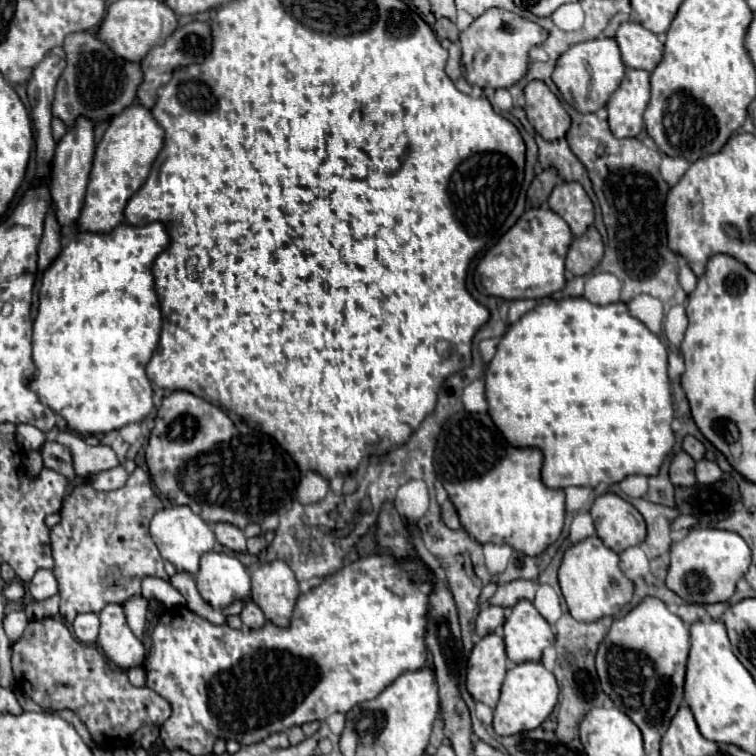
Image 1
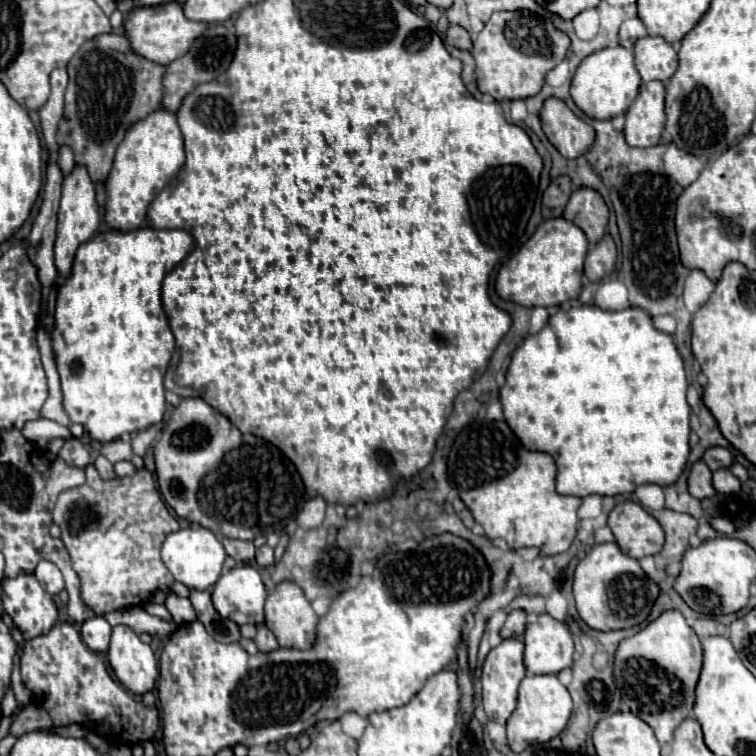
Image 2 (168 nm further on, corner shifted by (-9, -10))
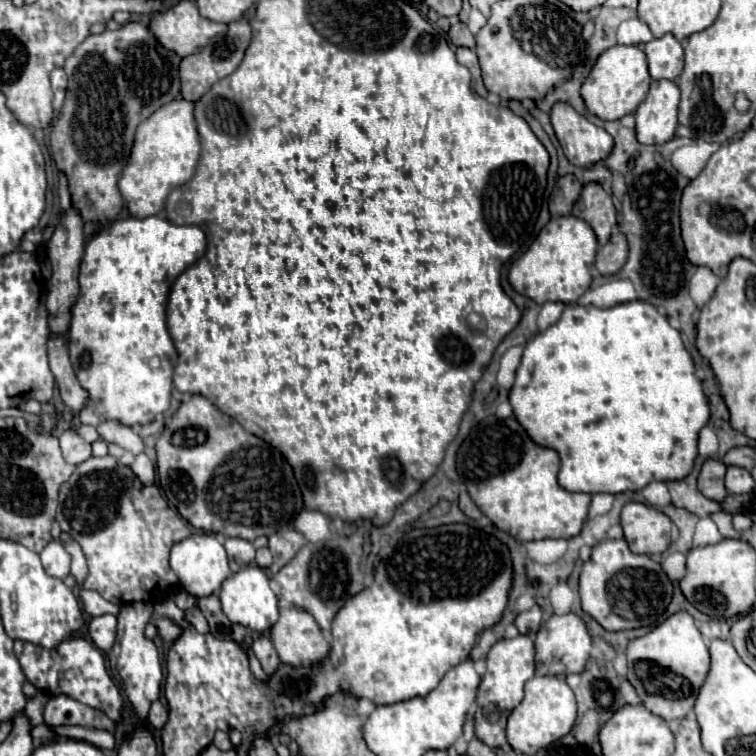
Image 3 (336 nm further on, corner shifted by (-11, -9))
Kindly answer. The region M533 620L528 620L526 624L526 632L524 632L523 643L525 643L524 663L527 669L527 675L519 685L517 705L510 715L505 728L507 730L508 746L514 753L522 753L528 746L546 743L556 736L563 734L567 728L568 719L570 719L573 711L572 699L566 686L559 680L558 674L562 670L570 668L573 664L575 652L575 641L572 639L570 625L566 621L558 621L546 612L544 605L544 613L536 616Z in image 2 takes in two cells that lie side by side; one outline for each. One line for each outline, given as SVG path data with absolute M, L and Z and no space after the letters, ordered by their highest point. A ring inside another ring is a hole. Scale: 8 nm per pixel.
M544 605L544 613L536 616L533 620L528 620L526 624L526 632L524 632L523 643L525 643L524 663L529 674L545 675L560 674L562 670L570 668L573 664L575 652L575 641L572 639L570 625L566 621L558 621L546 612Z
M525 675L519 685L517 705L505 728L508 746L514 753L522 753L528 746L546 743L563 734L573 711L572 699L557 675Z

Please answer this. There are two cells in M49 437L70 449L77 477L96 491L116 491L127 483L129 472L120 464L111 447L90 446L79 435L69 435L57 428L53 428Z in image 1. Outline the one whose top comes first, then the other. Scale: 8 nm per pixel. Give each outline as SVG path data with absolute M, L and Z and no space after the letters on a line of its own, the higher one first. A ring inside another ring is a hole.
M53 428L49 437L70 449L74 471L83 483L90 484L94 476L120 464L116 453L107 445L90 446L79 435L69 435L57 428Z
M122 464L107 469L105 472L100 472L90 480L90 487L96 491L116 491L125 486L129 477L129 472L123 468Z

